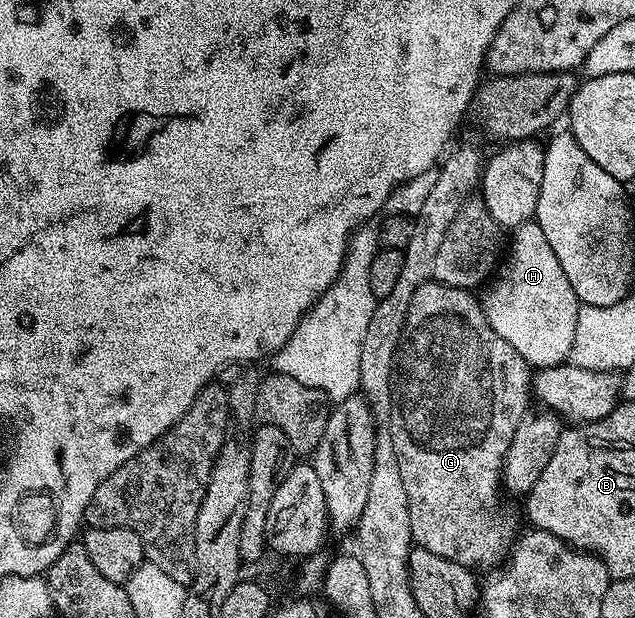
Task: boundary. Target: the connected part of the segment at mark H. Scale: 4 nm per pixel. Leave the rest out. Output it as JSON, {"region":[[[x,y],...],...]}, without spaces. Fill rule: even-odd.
{"region":[[[535,219],[511,229],[510,236],[512,241],[506,244],[508,257],[503,257],[494,276],[496,285],[482,296],[488,328],[533,369],[563,364],[572,355],[574,326],[582,305]]]}

